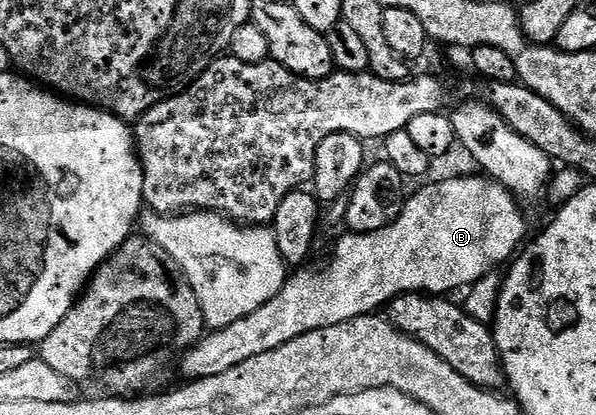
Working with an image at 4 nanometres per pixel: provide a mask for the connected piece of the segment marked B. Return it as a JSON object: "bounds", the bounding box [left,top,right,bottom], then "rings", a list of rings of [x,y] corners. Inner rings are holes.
{"bounds":[180,177,528,381],"rings":[[[481,177],[482,179],[442,179],[439,183],[430,183],[427,187],[422,187],[418,192],[411,194],[407,198],[404,209],[400,213],[400,217],[392,225],[388,225],[384,229],[380,229],[376,233],[368,233],[367,235],[355,235],[346,233],[346,236],[339,241],[334,247],[334,256],[327,261],[326,267],[322,267],[319,271],[302,271],[306,269],[298,269],[298,271],[287,278],[286,283],[280,289],[280,293],[276,293],[276,297],[272,297],[272,301],[268,301],[268,305],[264,305],[260,309],[256,309],[256,313],[248,313],[248,317],[240,317],[240,321],[236,321],[232,325],[228,325],[219,331],[211,330],[209,333],[203,334],[195,347],[190,348],[185,352],[180,359],[182,363],[182,379],[193,381],[203,379],[204,377],[216,377],[216,373],[228,373],[228,369],[232,369],[232,365],[240,365],[240,361],[248,361],[248,357],[260,357],[260,353],[268,353],[272,349],[280,349],[280,345],[288,345],[288,341],[296,341],[296,337],[300,337],[309,331],[316,329],[324,329],[332,325],[340,325],[344,321],[352,321],[361,315],[373,315],[379,309],[385,308],[389,303],[397,297],[397,295],[408,295],[411,293],[425,293],[435,297],[446,297],[451,293],[449,291],[461,292],[476,281],[480,281],[480,277],[491,274],[498,266],[509,264],[511,260],[517,256],[520,248],[527,242],[528,234],[526,235],[526,219],[522,216],[522,211],[519,200],[507,189],[503,183],[496,183],[489,177]]]}

